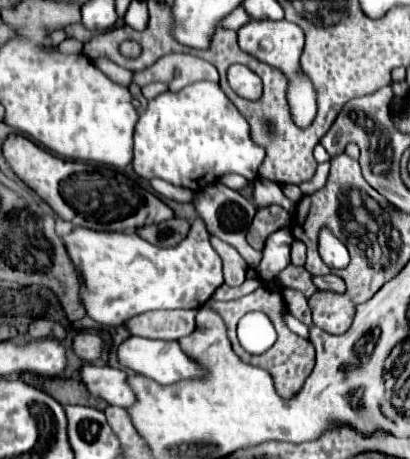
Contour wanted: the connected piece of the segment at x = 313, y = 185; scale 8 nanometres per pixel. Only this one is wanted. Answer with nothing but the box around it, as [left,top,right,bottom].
[299,162,329,195]

